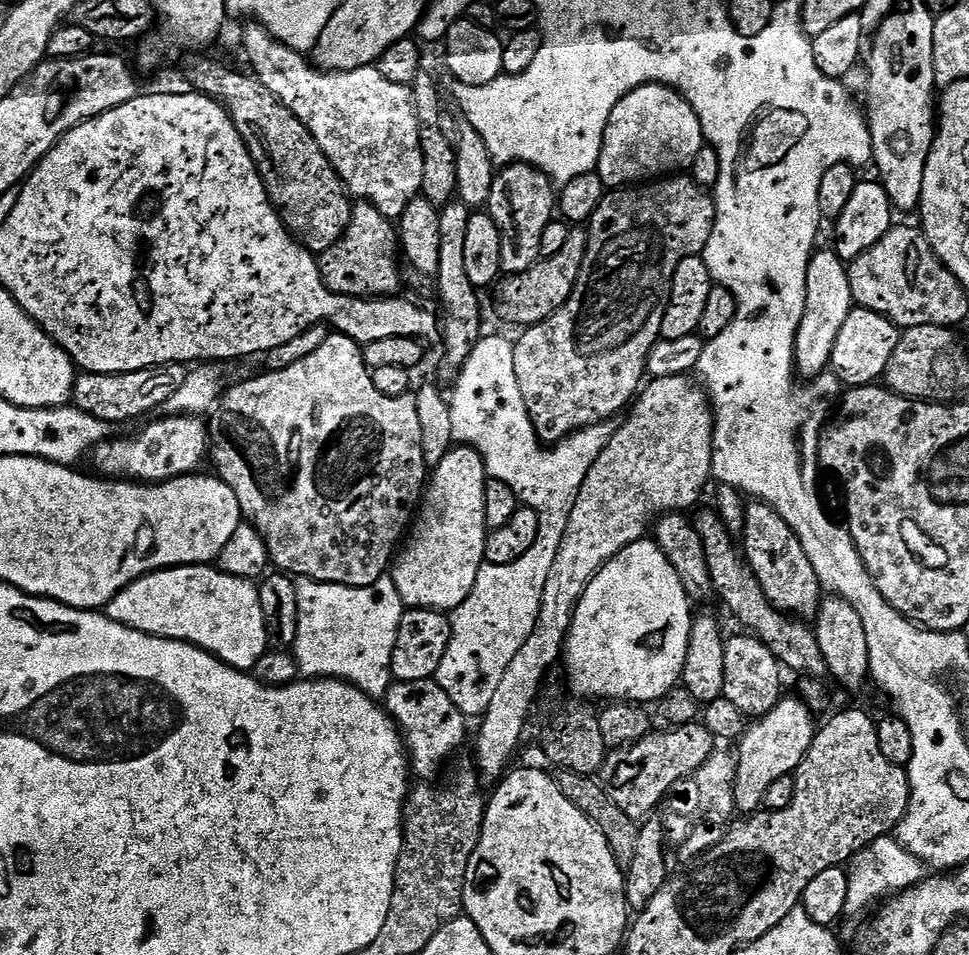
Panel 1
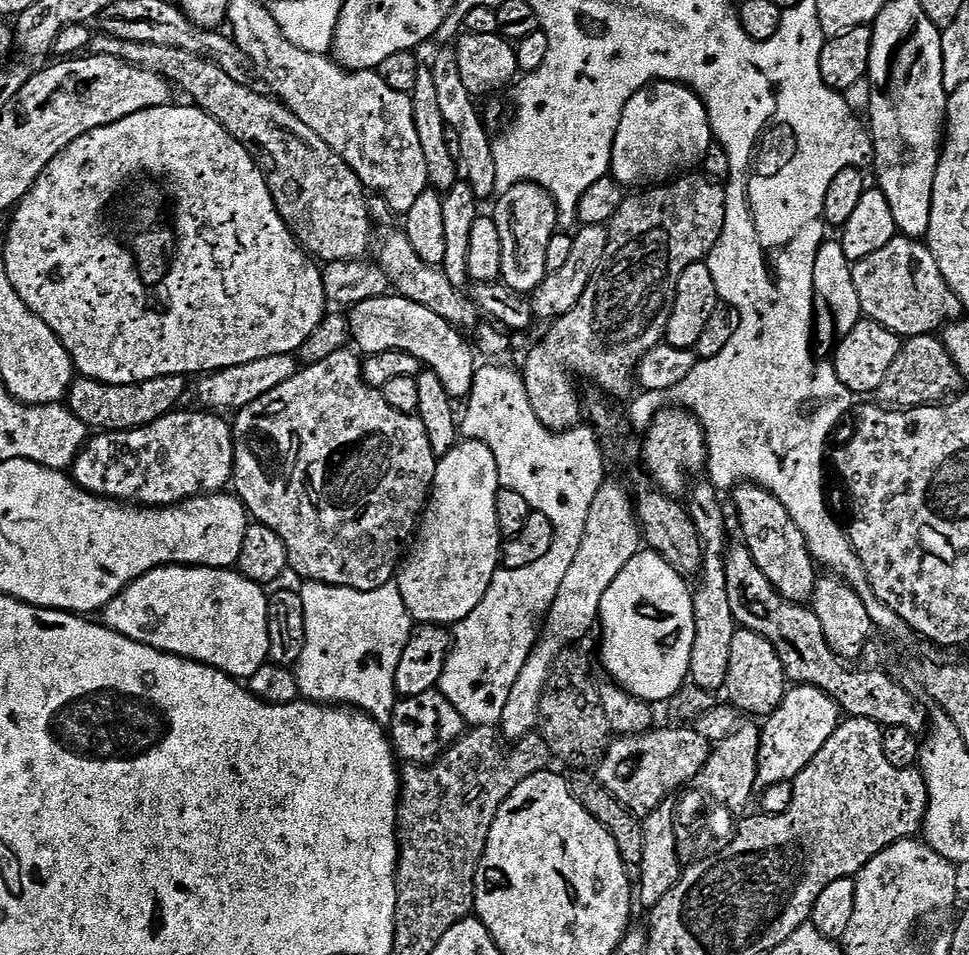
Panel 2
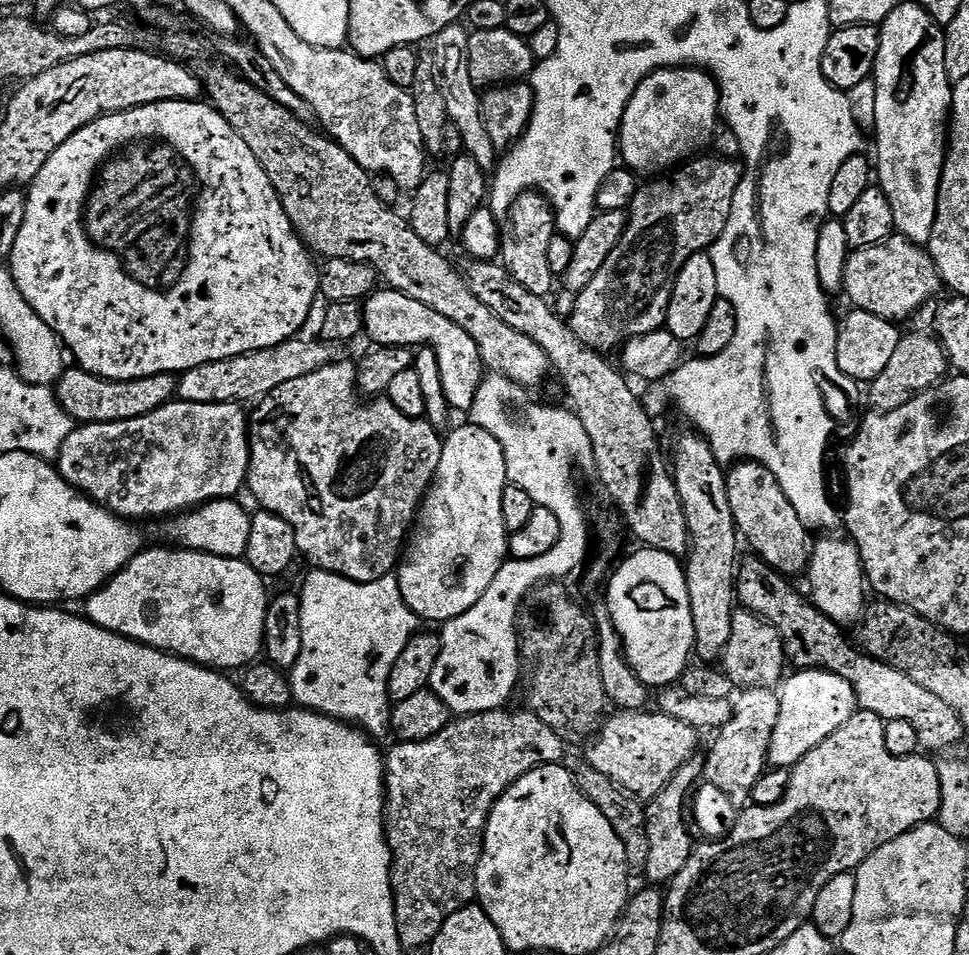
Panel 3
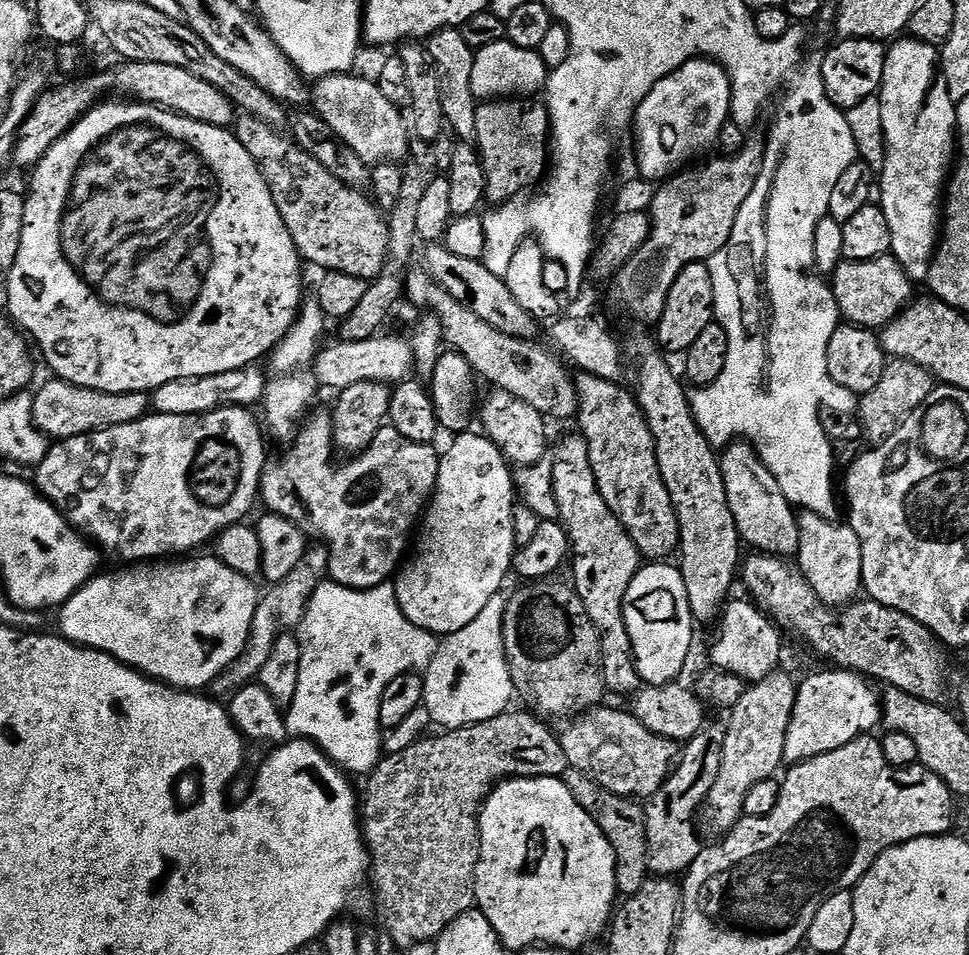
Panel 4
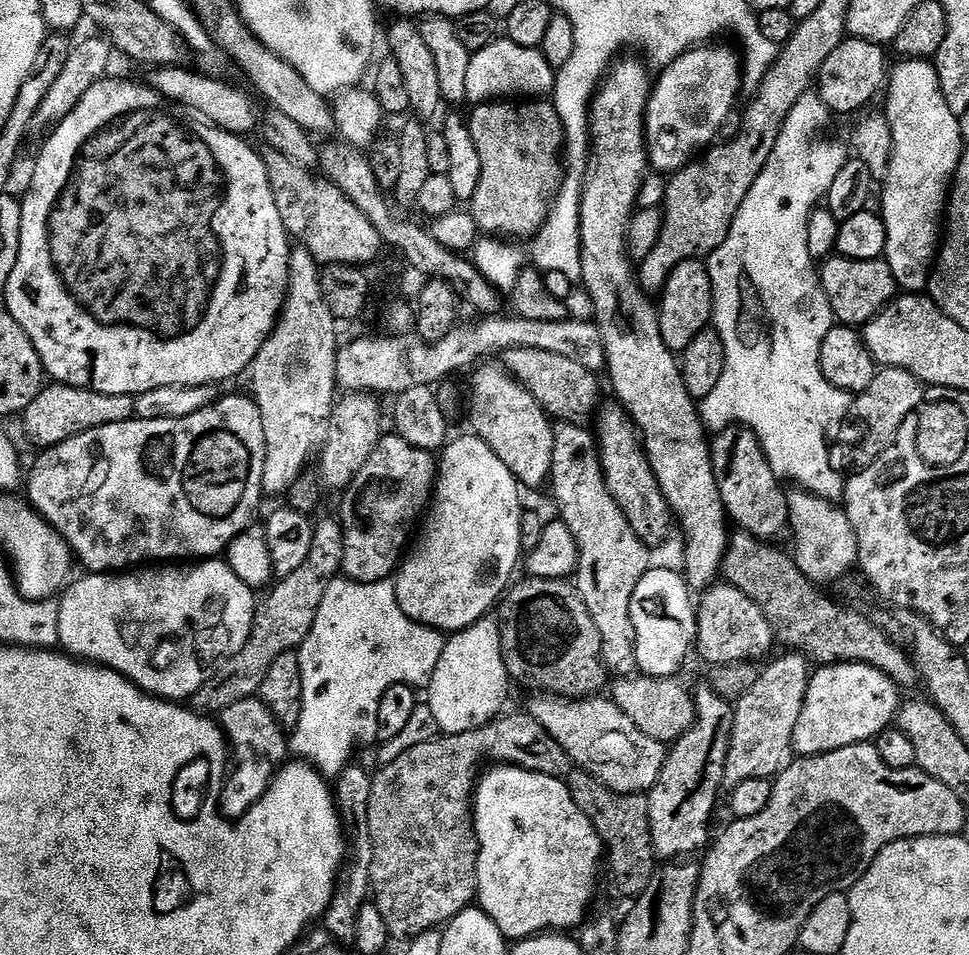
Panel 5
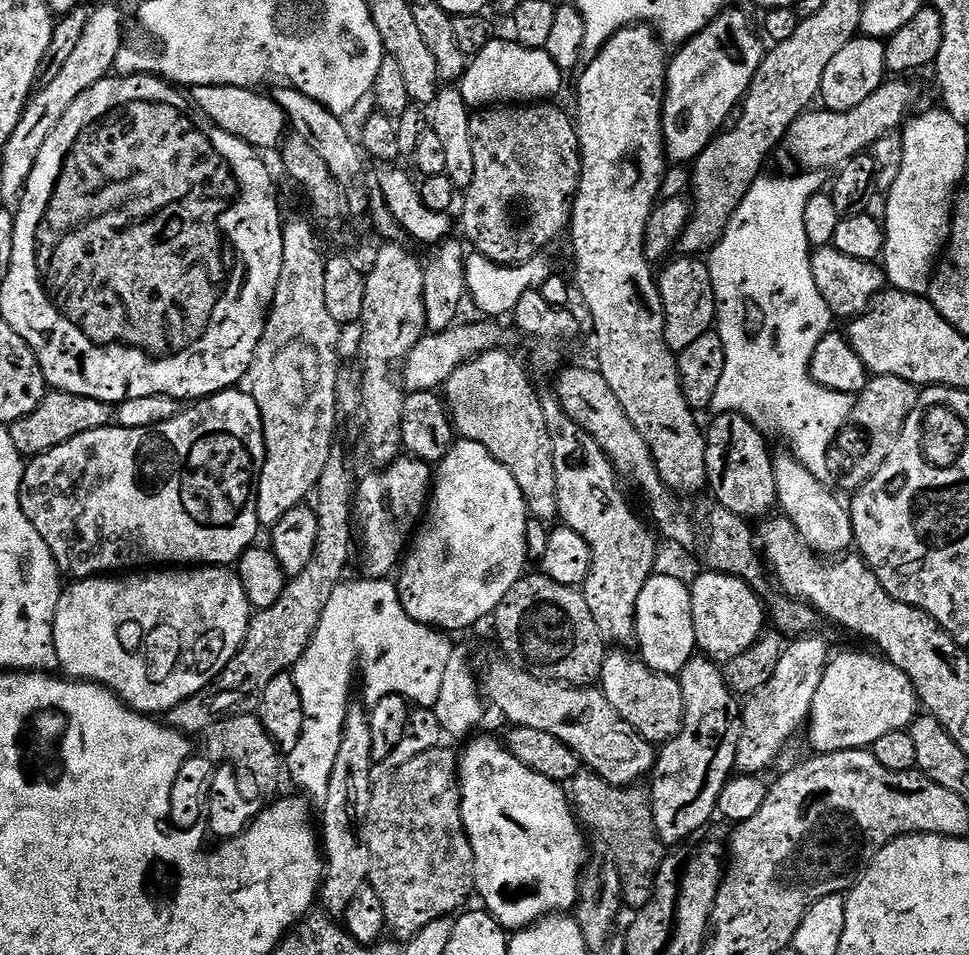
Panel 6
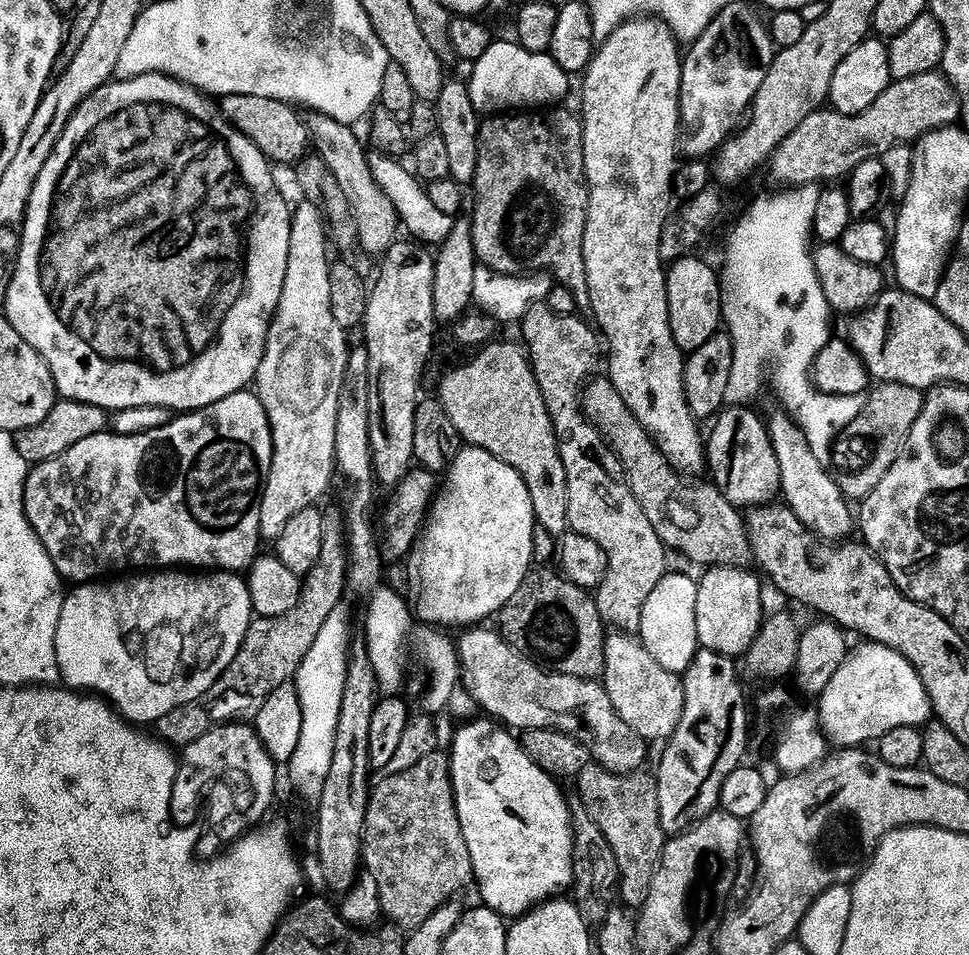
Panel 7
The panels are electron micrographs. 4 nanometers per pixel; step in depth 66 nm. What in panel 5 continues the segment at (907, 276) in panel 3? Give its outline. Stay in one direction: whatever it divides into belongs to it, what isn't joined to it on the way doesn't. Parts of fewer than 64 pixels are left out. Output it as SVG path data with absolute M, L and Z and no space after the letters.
M836 254L819 269L820 284L832 303L832 315L841 325L863 326L895 301L898 285L887 259L848 260Z

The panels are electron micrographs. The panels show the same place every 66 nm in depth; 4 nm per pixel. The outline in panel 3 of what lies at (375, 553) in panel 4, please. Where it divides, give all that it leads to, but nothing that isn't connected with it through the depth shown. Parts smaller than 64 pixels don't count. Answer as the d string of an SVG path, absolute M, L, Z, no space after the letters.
M328 362L324 367L320 368L317 372L310 373L304 377L295 378L293 381L288 381L284 385L278 386L271 392L271 395L267 398L261 399L259 401L258 407L260 409L256 412L256 420L254 416L254 423L250 428L250 439L248 442L248 478L246 481L247 491L252 491L252 496L254 499L260 503L259 507L266 512L272 512L275 516L280 516L283 518L288 525L294 530L296 535L296 551L301 557L305 556L306 559L312 563L321 572L333 572L335 576L342 576L346 580L353 580L355 584L369 584L375 580L380 580L383 576L389 575L397 567L398 561L402 556L402 549L405 547L406 541L410 536L410 529L413 527L414 521L419 513L420 505L424 502L424 497L427 496L429 488L432 487L432 480L436 477L436 471L438 470L438 462L442 458L442 450L444 445L442 443L442 436L439 431L432 428L428 424L428 421L424 418L412 419L410 417L404 416L400 413L395 406L392 405L391 401L387 398L380 398L375 401L377 403L373 408L368 408L365 410L361 416L352 416L356 412L356 398L358 399L358 389L356 384L356 371L357 369L351 364L333 364L333 362Z

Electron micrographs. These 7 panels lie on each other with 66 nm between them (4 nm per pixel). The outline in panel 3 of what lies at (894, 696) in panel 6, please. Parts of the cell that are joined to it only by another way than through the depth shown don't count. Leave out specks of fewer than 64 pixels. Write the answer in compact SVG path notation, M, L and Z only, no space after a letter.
M793 671L783 681L778 695L780 717L774 726L768 751L768 762L773 769L791 769L806 754L810 754L814 746L826 742L826 738L850 722L858 711L856 692L848 680L830 672Z

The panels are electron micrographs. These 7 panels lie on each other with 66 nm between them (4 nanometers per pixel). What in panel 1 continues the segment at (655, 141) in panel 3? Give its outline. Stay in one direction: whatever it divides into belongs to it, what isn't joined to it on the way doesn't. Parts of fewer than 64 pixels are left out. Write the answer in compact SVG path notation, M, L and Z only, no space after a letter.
M644 84L632 92L625 92L611 105L610 122L606 126L604 145L600 151L598 175L605 189L623 190L629 186L643 186L673 174L683 173L706 148L702 122L691 102L666 84Z

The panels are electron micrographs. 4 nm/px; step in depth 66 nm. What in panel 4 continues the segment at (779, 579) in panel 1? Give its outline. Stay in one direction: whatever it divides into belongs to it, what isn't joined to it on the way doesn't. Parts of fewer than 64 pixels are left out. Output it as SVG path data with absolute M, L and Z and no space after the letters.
M733 442L719 457L724 475L726 498L734 514L741 541L760 554L792 558L800 551L800 521L797 509L782 492L774 474L764 465L755 447L748 442Z

